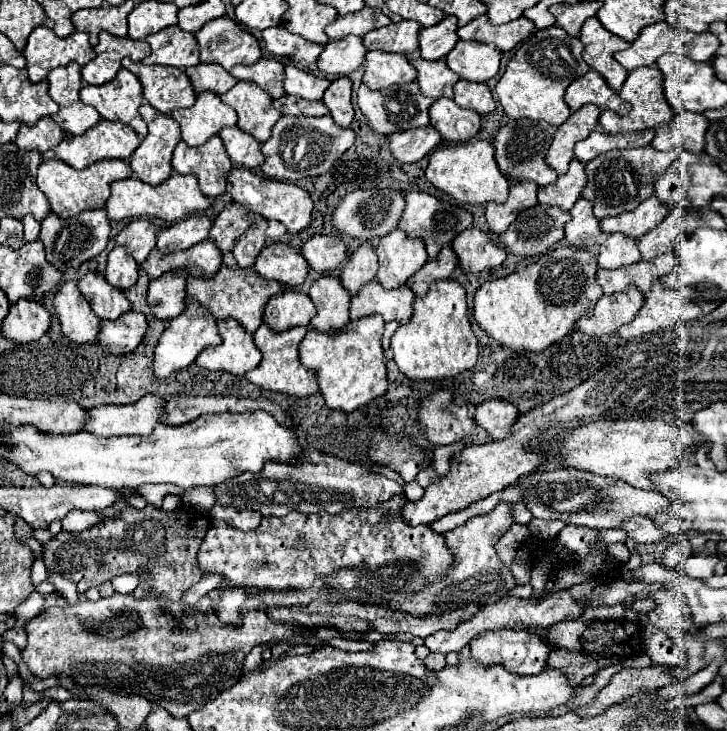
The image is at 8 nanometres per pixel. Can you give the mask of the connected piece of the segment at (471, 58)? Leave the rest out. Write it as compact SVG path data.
M459 39L457 45L447 53L445 61L461 79L485 83L497 75L501 51L489 43Z

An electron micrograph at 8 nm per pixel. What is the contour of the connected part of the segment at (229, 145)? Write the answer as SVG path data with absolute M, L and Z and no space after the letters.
M223 127L219 131L219 137L223 139L223 145L233 165L249 167L249 169L263 165L261 143L253 135L241 131L239 127Z

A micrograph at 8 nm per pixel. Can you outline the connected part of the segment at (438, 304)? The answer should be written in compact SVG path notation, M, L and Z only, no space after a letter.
M453 279L435 281L427 295L413 303L413 317L391 337L393 359L409 379L447 379L469 371L477 363L479 339L471 329L465 289Z

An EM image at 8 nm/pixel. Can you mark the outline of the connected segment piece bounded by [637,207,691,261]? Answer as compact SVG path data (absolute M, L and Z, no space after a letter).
M671 209L671 213L655 227L651 229L649 233L645 233L641 239L639 239L639 251L641 251L641 257L645 261L661 255L661 253L667 253L673 249L673 239L679 235L679 229L677 229L677 219L683 215L683 213L691 213L691 209Z

